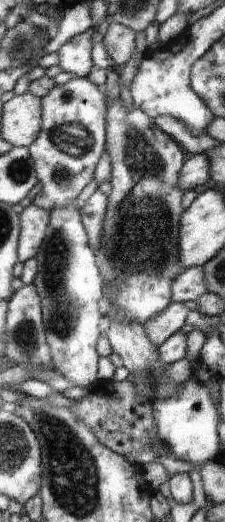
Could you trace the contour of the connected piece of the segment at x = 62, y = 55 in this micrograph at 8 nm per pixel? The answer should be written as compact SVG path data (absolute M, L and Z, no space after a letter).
M88 29L85 33L73 36L59 48L59 66L64 72L78 78L88 76L93 66L91 57L93 32L94 30Z

